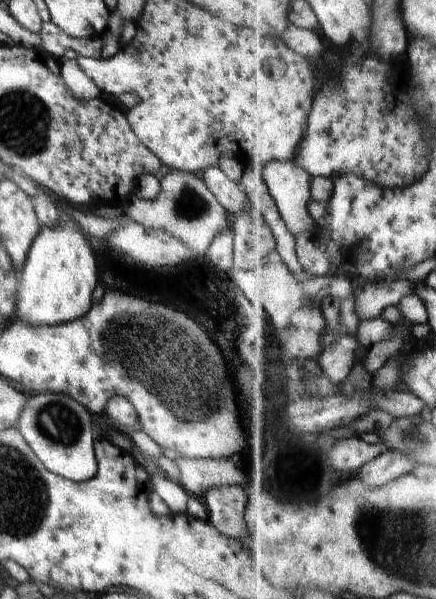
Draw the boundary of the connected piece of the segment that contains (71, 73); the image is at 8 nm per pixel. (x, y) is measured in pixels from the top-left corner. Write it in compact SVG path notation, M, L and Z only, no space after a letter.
M61 57L58 63L62 81L76 101L93 100L95 97L103 95L98 86L82 72L75 60Z

